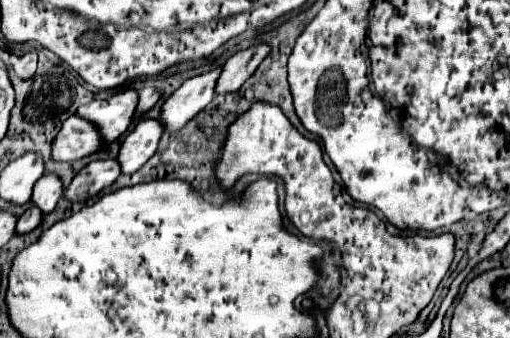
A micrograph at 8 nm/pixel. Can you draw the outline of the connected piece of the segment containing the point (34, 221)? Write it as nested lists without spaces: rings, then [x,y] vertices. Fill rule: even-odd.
[[[30,206],[18,220],[16,224],[16,234],[28,234],[42,222],[42,212],[36,206]]]

